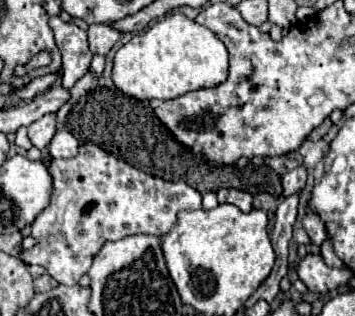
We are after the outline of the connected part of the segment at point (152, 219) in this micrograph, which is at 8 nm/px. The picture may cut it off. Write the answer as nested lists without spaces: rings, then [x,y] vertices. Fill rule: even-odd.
[[[83,144],[75,158],[51,160],[49,172],[53,178],[49,206],[39,212],[31,230],[31,234],[37,238],[37,244],[29,250],[23,250],[21,258],[25,264],[39,264],[47,268],[47,272],[65,286],[73,286],[79,282],[79,278],[89,270],[93,258],[105,242],[115,242],[131,234],[163,236],[177,224],[177,212],[201,208],[201,194],[187,182],[167,182],[163,178],[145,174],[129,166],[127,162],[113,158],[113,154],[105,154],[105,150],[101,150],[99,146]]]

